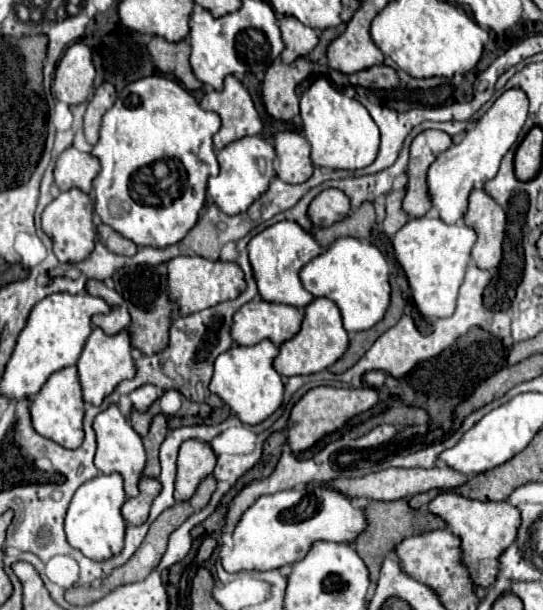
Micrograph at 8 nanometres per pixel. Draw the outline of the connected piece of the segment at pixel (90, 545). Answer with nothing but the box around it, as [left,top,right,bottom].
[65,473,125,561]

